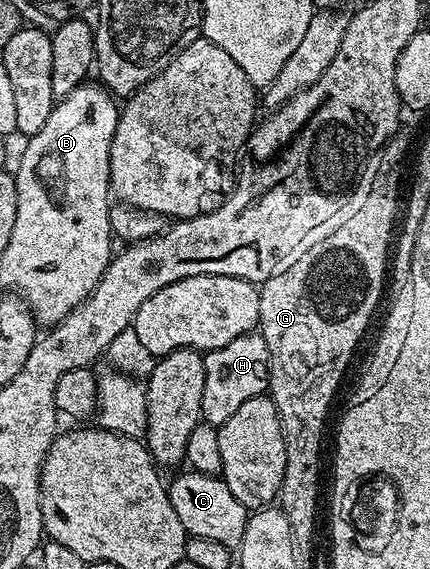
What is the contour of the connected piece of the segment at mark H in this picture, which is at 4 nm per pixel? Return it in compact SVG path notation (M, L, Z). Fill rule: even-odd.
M254 331L231 339L227 347L210 349L204 354L205 370L203 371L203 407L201 420L206 425L222 426L247 403L247 399L262 396L269 387L269 356L267 343Z

